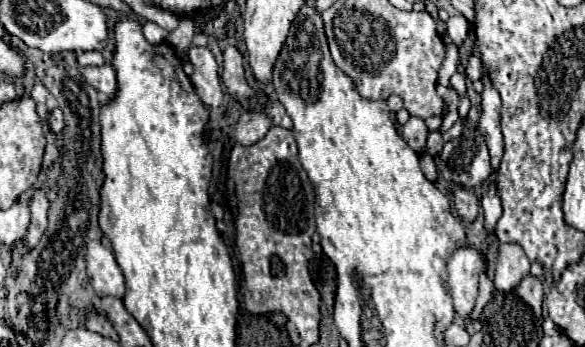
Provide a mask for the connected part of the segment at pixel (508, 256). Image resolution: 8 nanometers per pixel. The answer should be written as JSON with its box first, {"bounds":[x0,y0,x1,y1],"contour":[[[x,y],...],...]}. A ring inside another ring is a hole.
{"bounds":[493,243,529,291],"contour":[[[499,243],[497,247],[497,267],[493,285],[497,291],[511,291],[517,287],[517,281],[529,273],[529,259],[525,257],[519,243]]]}

